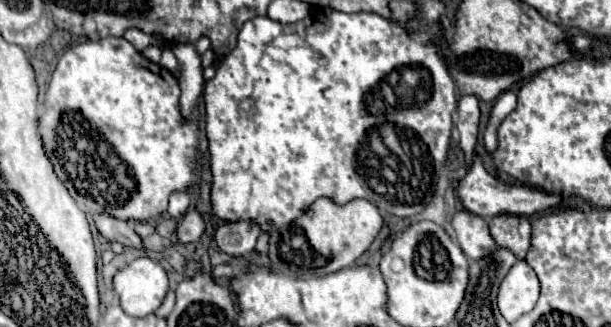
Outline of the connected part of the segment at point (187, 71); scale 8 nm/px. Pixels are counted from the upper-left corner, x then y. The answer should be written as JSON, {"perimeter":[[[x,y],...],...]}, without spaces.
{"perimeter":[[[171,45],[171,51],[175,53],[179,61],[179,85],[181,85],[181,111],[185,119],[191,119],[199,95],[203,91],[205,79],[203,79],[203,67],[201,67],[201,55],[197,53],[195,45]]]}

